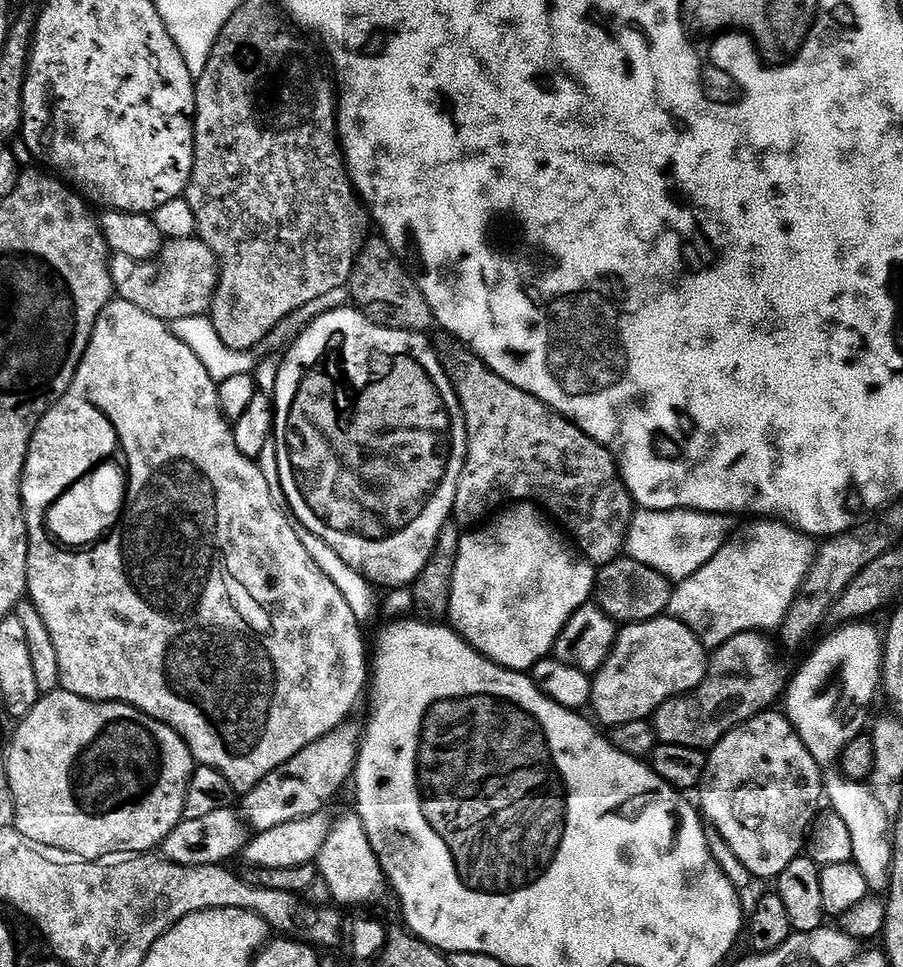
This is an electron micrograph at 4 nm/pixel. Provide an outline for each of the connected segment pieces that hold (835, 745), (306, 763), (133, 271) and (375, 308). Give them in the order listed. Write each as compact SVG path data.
M848 622L837 630L833 636L828 636L816 649L812 652L812 657L801 666L796 672L796 677L791 677L790 683L786 688L786 701L788 700L788 709L786 709L786 715L788 721L796 728L796 733L802 738L802 742L806 746L806 750L810 750L810 754L821 765L827 766L827 764L835 765L839 761L840 755L844 753L848 744L854 739L854 737L861 735L865 731L864 723L868 720L868 707L872 704L872 699L876 696L876 691L880 692L882 688L882 669L884 667L884 652L885 641L882 639L881 633L878 634L871 628L871 623L868 622Z
M345 722L338 725L330 734L323 736L321 740L299 752L291 764L283 764L278 770L266 774L266 778L262 778L262 782L258 782L258 786L254 786L251 792L243 797L242 815L251 829L257 833L269 832L288 822L317 815L321 811L320 800L332 800L339 794L340 787L347 780L349 783L353 779L356 770L356 755L360 752L362 728L361 725L352 723Z
M196 236L167 241L160 254L149 260L139 261L115 255L110 266L117 297L167 324L182 318L207 315L220 280L217 256Z
M382 238L365 240L364 249L358 254L352 271L351 288L353 300L351 303L375 324L407 332L425 334L432 332L430 330L434 328L434 321L430 302L426 302L422 290L416 285L416 277L406 267L404 261Z

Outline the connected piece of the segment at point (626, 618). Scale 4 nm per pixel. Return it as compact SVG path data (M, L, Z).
M624 554L597 571L594 600L617 625L641 624L657 620L671 609L673 587L673 581L666 579L661 572Z

